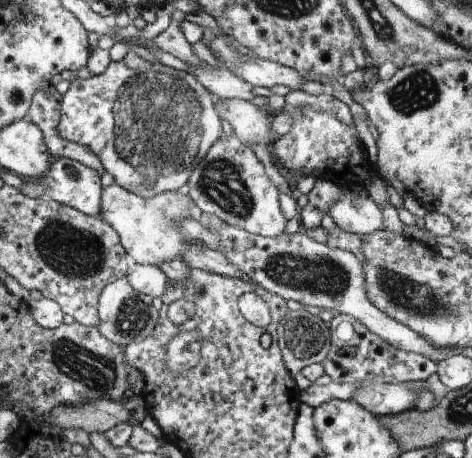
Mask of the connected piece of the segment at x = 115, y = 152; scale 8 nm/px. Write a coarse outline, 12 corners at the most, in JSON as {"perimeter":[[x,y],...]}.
{"perimeter":[[130,50],[70,81],[59,133],[143,197],[222,136],[186,70]]}

